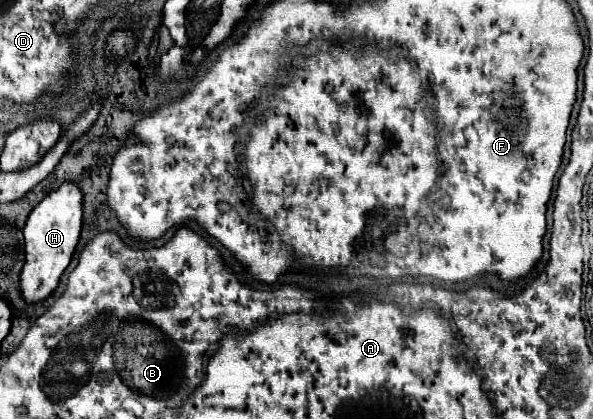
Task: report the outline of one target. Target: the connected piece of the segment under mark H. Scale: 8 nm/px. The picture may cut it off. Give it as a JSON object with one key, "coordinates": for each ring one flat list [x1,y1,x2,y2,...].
{"coordinates":[[64,182,30,212,24,226,26,264,20,274,20,288,26,302,38,302,50,296,70,264,82,230,82,198,82,190,74,182]]}

